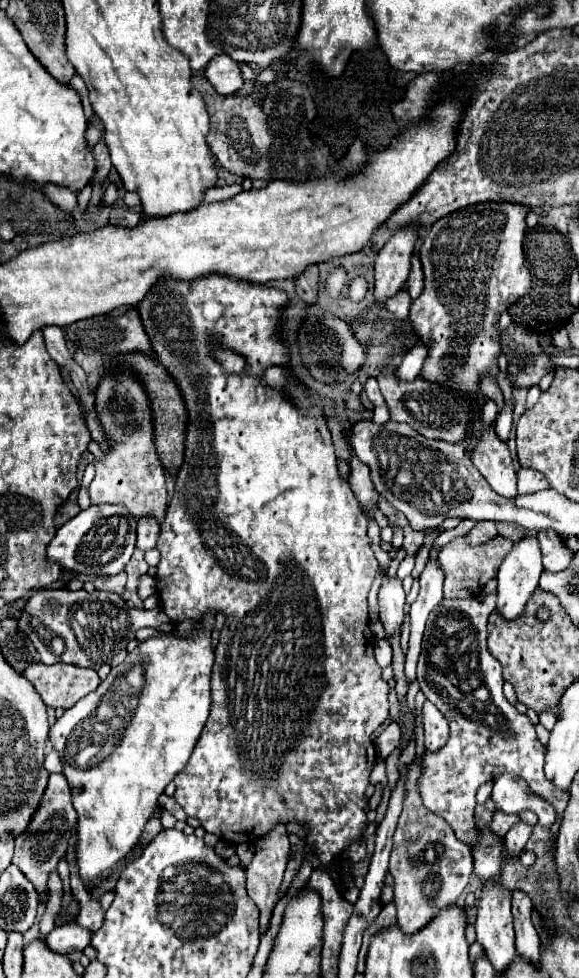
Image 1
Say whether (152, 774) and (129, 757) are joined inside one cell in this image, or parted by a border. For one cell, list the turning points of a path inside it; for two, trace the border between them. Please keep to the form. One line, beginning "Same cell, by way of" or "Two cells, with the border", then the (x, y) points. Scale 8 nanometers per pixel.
Same cell, by way of (141, 763)

